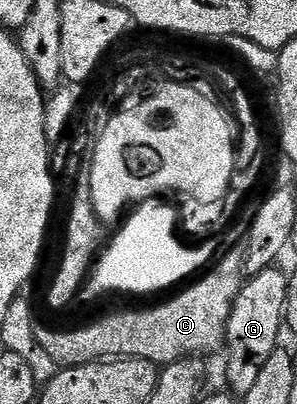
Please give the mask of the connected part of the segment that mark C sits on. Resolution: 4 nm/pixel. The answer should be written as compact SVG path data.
M242 248L229 250L223 258L218 258L219 266L212 273L204 272L191 283L196 285L188 284L184 293L177 294L164 305L155 305L152 309L135 309L132 313L111 313L72 333L40 328L39 345L45 347L45 351L49 351L49 355L53 355L61 367L129 357L140 357L157 367L164 367L184 358L201 355L197 353L211 353L218 345L220 348L224 344L231 305L243 288L243 255Z

